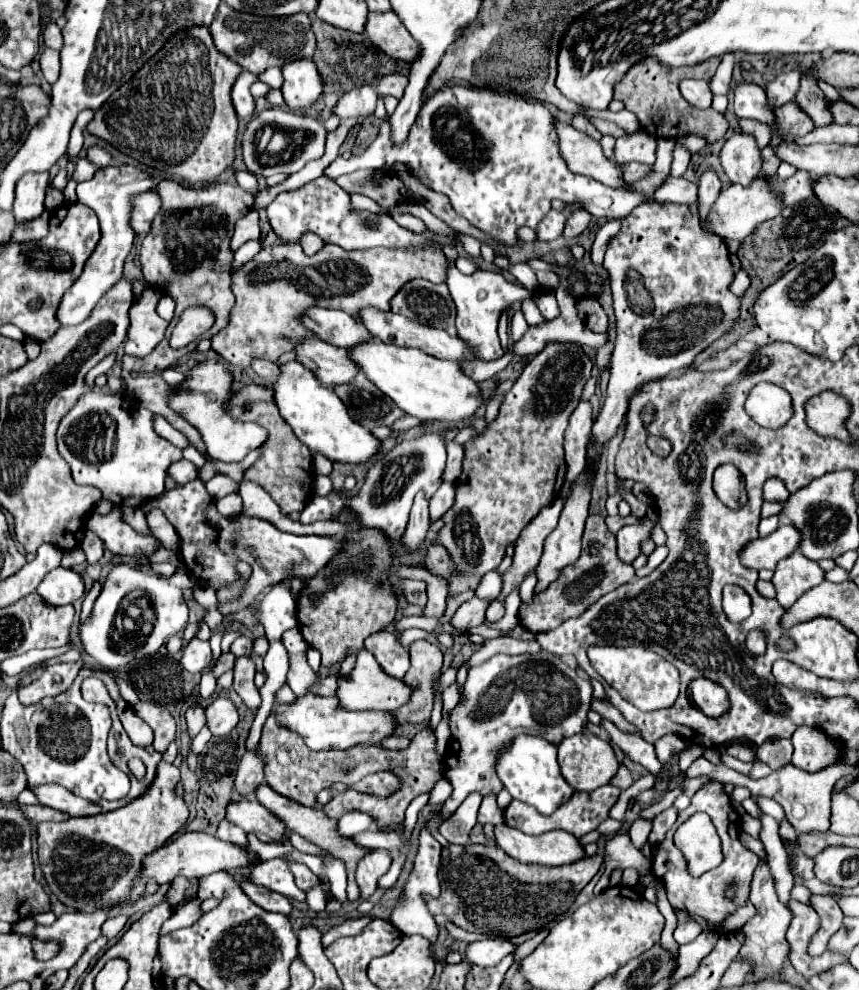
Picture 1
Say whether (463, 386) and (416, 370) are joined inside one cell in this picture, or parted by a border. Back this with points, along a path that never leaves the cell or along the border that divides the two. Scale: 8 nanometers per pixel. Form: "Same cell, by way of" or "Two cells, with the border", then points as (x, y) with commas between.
Same cell, by way of (441, 387)

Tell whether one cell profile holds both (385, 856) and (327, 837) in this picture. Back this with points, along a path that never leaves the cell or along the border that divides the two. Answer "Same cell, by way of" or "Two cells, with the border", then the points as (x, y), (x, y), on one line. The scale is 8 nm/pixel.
Two cells, with the border (360, 900), (361, 891), (359, 885), (357, 885), (356, 883), (357, 881), (355, 881), (354, 878), (354, 870), (357, 869), (357, 863), (369, 851)

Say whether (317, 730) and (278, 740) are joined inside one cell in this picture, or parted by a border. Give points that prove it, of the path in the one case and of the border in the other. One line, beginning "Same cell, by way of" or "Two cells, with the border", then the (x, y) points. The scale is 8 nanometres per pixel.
Two cells, with the border (271, 715), (276, 719), (278, 726), (282, 727), (282, 730), (289, 730), (301, 736), (302, 742), (305, 742), (309, 749), (315, 751), (337, 750)

